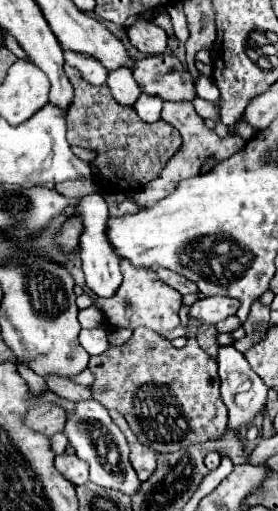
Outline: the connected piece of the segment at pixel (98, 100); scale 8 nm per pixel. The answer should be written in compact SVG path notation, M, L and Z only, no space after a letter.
M67 63L63 69L71 85L75 87L75 101L67 113L67 141L71 145L91 147L97 151L93 167L97 183L103 187L103 191L133 191L157 179L169 157L181 145L179 131L165 121L141 121L133 107L117 105L117 101L113 101L113 95L109 93L107 85L93 87L85 83Z

